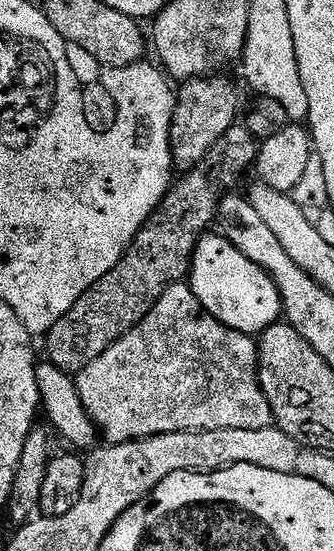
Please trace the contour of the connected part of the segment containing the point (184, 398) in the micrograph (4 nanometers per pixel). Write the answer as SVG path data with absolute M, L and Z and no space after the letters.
M183 282L168 286L164 294L148 310L148 314L132 330L125 332L115 344L108 346L96 362L88 362L82 372L77 373L76 383L80 402L84 404L84 410L88 412L94 427L98 429L101 439L106 444L123 444L129 440L143 440L149 436L160 434L176 434L177 432L211 432L212 430L264 430L274 424L274 415L268 406L268 400L264 398L262 387L258 385L258 345L255 337L245 336L242 332L232 330L224 326L196 298L196 294L190 289L189 283Z

